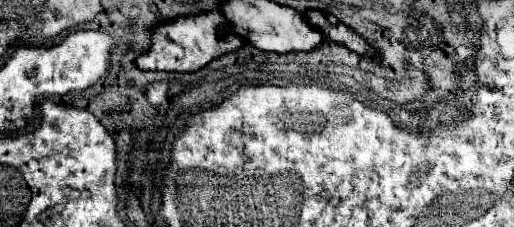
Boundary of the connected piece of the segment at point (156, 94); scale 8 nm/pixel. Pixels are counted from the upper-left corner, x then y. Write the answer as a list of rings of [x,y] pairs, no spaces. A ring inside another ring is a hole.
[[[151,82],[145,90],[145,98],[149,100],[151,106],[159,106],[167,98],[167,90],[169,90],[167,82]]]

